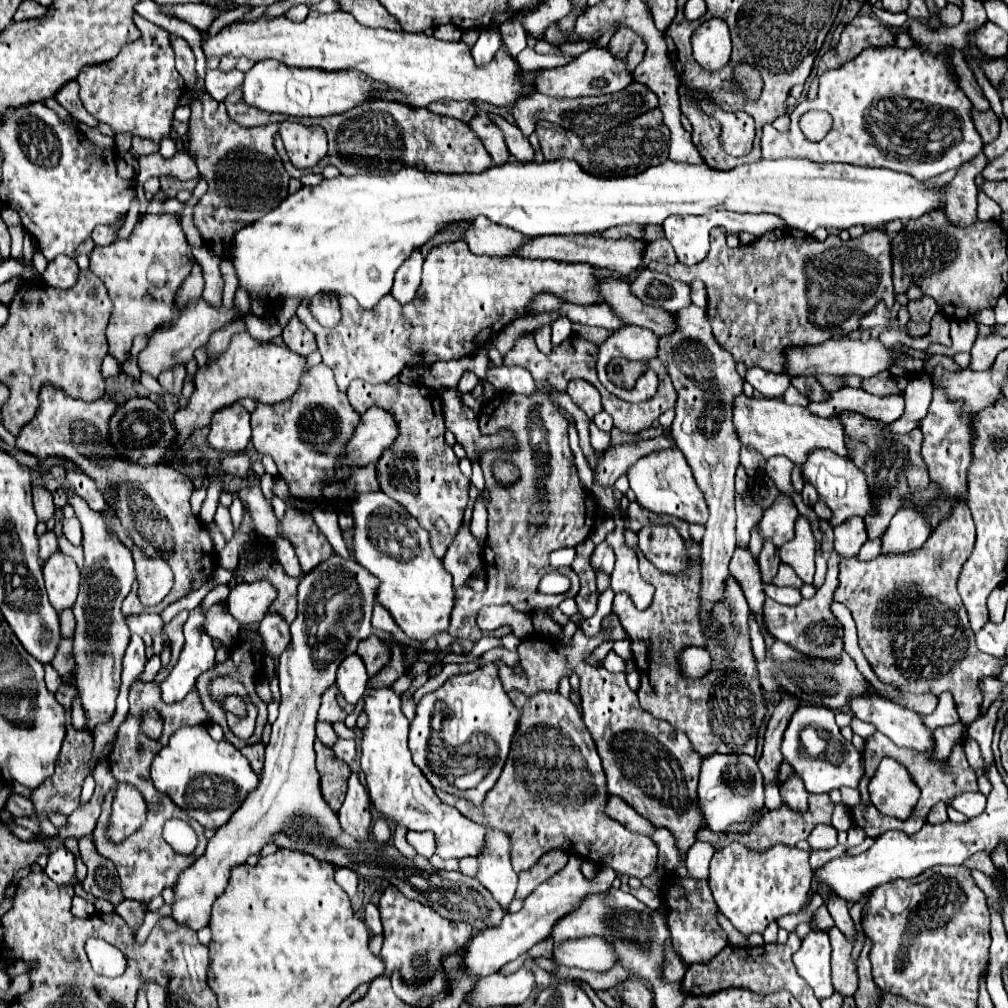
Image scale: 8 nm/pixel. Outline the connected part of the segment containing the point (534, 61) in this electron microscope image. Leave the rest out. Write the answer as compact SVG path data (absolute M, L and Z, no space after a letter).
M524 48L518 56L516 56L518 64L522 70L538 70L538 68L554 68L554 66L562 66L562 64L568 64L570 60L574 58L568 58L568 56L540 56L536 54L532 48Z

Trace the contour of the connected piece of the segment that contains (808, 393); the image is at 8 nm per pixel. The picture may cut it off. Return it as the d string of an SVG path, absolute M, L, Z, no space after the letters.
M808 376L808 378L794 378L792 380L792 386L800 394L804 394L808 400L816 400L816 402L830 400L830 392L824 390L824 386L816 378L812 378L812 376Z

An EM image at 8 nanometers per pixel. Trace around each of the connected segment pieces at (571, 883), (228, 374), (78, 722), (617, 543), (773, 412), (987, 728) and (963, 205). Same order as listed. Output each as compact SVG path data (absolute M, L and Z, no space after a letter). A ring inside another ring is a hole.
M570 856L568 864L550 880L546 880L544 884L540 884L526 900L520 912L516 914L506 914L500 928L486 928L484 932L478 932L470 944L466 946L466 956L464 962L468 966L470 974L480 974L490 976L494 972L498 972L506 962L516 960L520 954L524 954L526 950L530 950L534 944L538 944L540 940L546 940L552 932L552 926L556 924L556 920L560 916L564 916L564 912L572 912L580 900L586 894L592 892L608 892L612 882L616 878L616 872L608 866L600 868L598 876L594 880L586 880L580 872L580 858L578 856Z
M236 334L230 342L230 348L214 360L208 360L206 368L198 368L196 390L190 402L184 408L178 408L174 414L176 438L174 446L180 448L186 442L186 434L192 434L196 428L208 426L216 410L234 404L240 398L260 400L264 404L276 404L288 400L300 386L300 378L308 372L308 358L292 352L286 344L278 342L260 342L250 334Z
M76 696L74 702L72 702L72 724L74 724L76 730L82 730L86 722L88 722L88 714L86 714L86 710L82 708L80 696Z
M618 514L614 516L614 520L615 531L606 537L606 542L612 546L616 556L612 572L612 590L614 594L618 592L630 594L635 606L639 610L644 610L651 604L655 589L641 578L635 550L624 546L625 526L621 518L618 518Z
M740 394L734 398L734 430L738 440L744 448L754 448L766 460L784 454L794 464L802 464L806 454L814 448L828 448L840 456L846 456L846 442L844 430L838 418L820 418L810 414L802 406L788 406L782 400L768 400L768 398L748 398Z
M998 698L990 708L988 712L984 712L984 716L978 716L972 724L968 724L968 736L974 738L978 744L980 744L980 750L982 750L982 758L984 758L984 768L994 760L992 756L992 734L994 734L994 726L998 722L998 712L1002 708L1004 700Z
M980 154L976 160L962 164L956 178L952 180L952 204L944 210L946 220L958 228L968 228L976 222L976 174L980 174L986 166L986 156Z

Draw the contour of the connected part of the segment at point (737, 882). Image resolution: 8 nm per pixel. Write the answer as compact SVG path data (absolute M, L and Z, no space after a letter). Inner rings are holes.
M734 842L712 856L710 862L710 890L718 910L732 922L742 934L764 932L764 928L792 912L800 912L808 904L808 890L812 882L812 868L808 864L808 852L774 844L764 852L750 850L740 842Z

